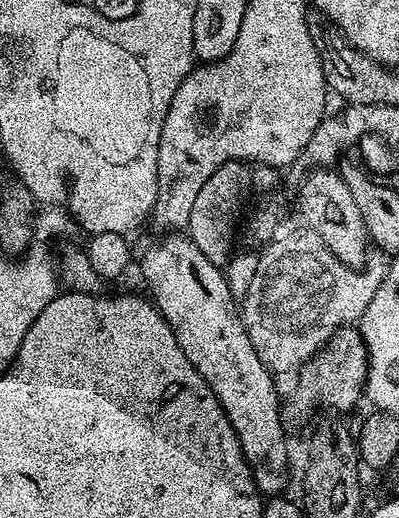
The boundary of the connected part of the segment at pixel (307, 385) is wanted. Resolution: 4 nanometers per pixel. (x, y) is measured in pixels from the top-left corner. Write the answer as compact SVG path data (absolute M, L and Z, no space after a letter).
M346 326L340 328L300 369L297 396L305 408L330 408L333 414L349 414L363 400L368 373L369 355L360 331L356 327Z

